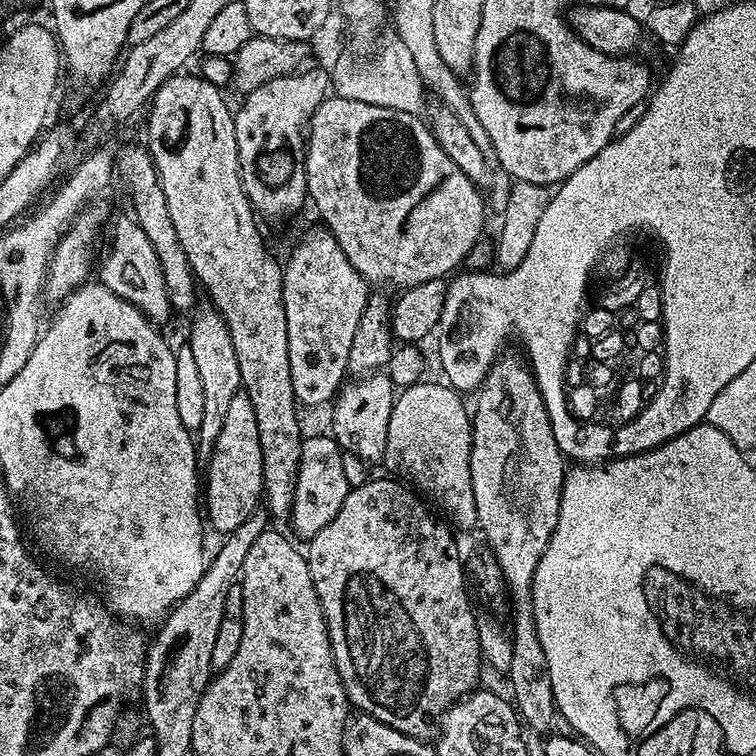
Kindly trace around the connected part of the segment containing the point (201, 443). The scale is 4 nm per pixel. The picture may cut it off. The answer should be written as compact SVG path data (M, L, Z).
M211 306L202 308L191 317L193 320L188 328L187 355L194 362L198 379L202 382L202 426L198 433L198 452L201 457L207 458L211 456L218 442L218 433L222 430L230 401L233 400L234 394L241 392L242 385L238 357L234 354L234 342L230 342L230 330L222 314Z

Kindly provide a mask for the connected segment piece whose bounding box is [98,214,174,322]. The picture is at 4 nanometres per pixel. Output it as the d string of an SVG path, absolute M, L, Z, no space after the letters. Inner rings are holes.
M125 214L113 222L108 249L105 252L103 249L98 260L98 280L114 294L118 294L118 298L130 302L150 321L161 322L168 315L173 315L166 278L162 278L162 262L158 262L158 254L154 254L154 246L150 246L146 230L142 230L142 226L138 226L131 215Z

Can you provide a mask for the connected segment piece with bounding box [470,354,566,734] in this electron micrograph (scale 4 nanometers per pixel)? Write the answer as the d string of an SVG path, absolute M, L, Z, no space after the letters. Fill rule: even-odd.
M502 354L495 364L490 366L490 370L485 374L484 381L480 384L475 393L476 409L473 407L470 412L472 421L472 445L470 446L470 486L474 486L474 506L476 507L476 523L479 531L484 531L484 540L488 543L487 551L496 559L500 567L501 578L504 581L507 591L512 591L512 626L510 624L510 637L513 646L513 658L510 663L510 670L507 678L513 686L512 702L523 723L527 725L533 733L548 734L553 731L552 723L558 720L556 710L556 699L554 690L550 686L550 674L546 666L546 654L542 654L542 642L538 642L538 626L534 622L534 610L532 609L532 583L534 582L534 570L538 570L538 562L554 534L554 526L558 524L558 506L560 505L560 495L564 485L564 473L566 471L566 457L561 452L558 442L554 438L554 430L550 426L550 414L546 414L546 402L542 402L542 394L536 385L536 379L532 376L532 370L528 366L527 359L523 355L508 356Z

